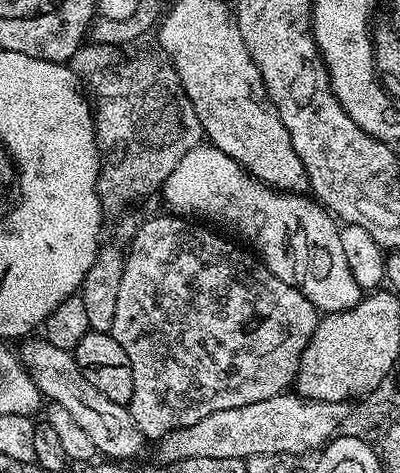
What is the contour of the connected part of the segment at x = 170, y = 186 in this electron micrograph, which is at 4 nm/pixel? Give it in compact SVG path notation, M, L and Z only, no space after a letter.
M201 145L190 149L174 165L174 173L166 177L162 188L164 203L169 212L181 217L191 216L193 211L196 216L204 221L217 219L225 223L232 231L237 231L244 239L249 239L251 250L255 252L261 263L291 287L297 287L299 291L311 301L319 312L342 312L360 303L363 298L363 290L355 281L340 242L340 230L337 220L315 198L304 193L291 191L277 191L274 187L268 187L260 179L254 178L241 163L226 157L226 153L219 151L211 145Z

